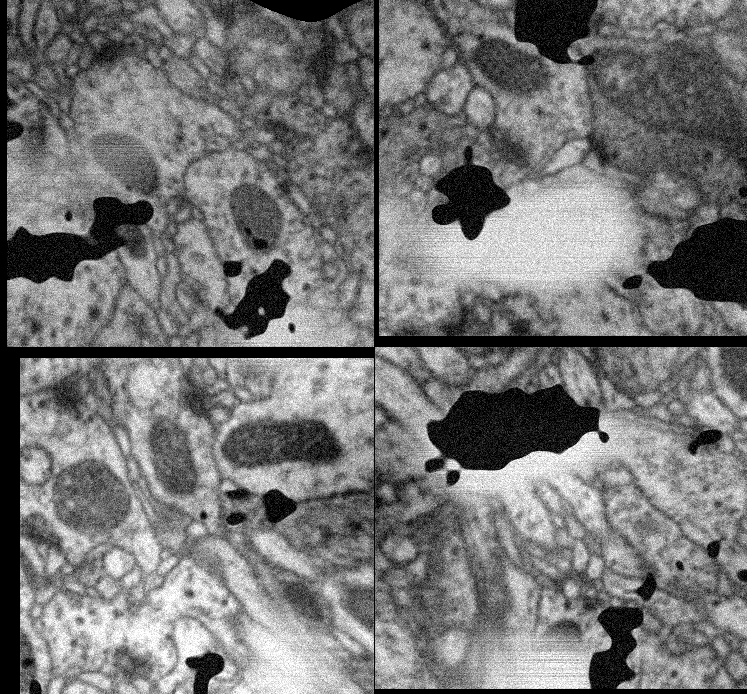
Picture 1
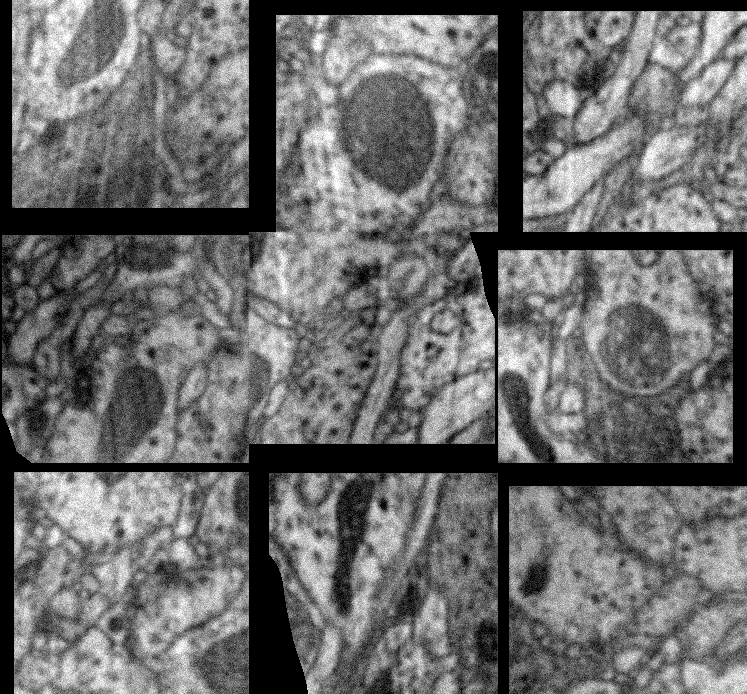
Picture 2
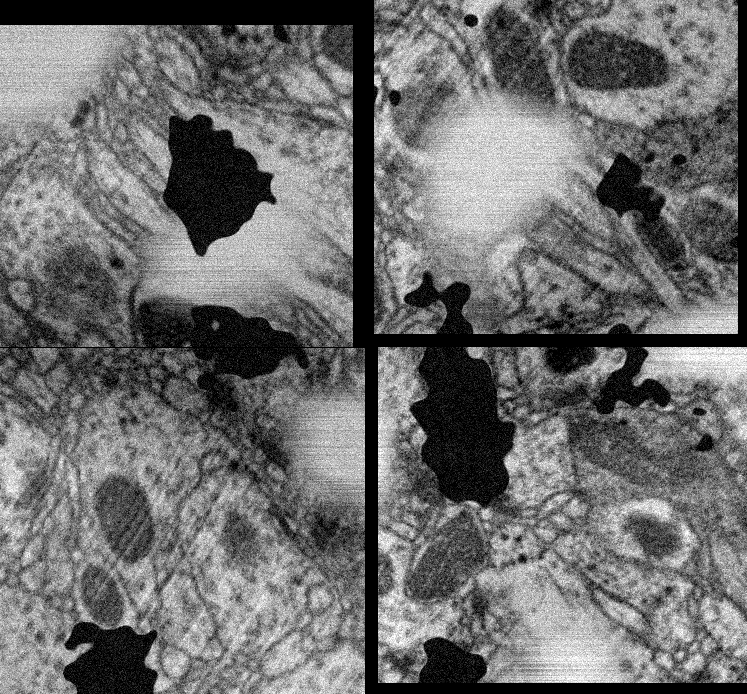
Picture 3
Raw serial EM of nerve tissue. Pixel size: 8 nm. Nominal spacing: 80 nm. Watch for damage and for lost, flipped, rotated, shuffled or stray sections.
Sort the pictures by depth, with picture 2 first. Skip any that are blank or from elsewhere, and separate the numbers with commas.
2, 1, 3

